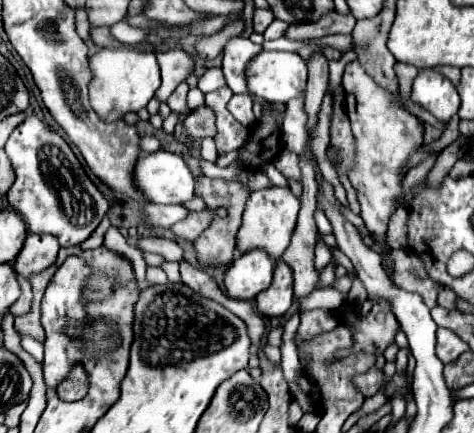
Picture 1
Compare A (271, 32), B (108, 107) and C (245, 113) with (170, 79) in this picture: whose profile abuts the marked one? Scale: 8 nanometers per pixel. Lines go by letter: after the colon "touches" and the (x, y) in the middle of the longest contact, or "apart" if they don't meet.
A: apart
B: touches (159, 73)
C: apart

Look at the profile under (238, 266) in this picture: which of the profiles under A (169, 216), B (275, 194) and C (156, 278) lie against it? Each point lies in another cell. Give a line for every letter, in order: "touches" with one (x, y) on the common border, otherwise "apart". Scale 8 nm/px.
A: apart
B: touches (259, 248)
C: apart

